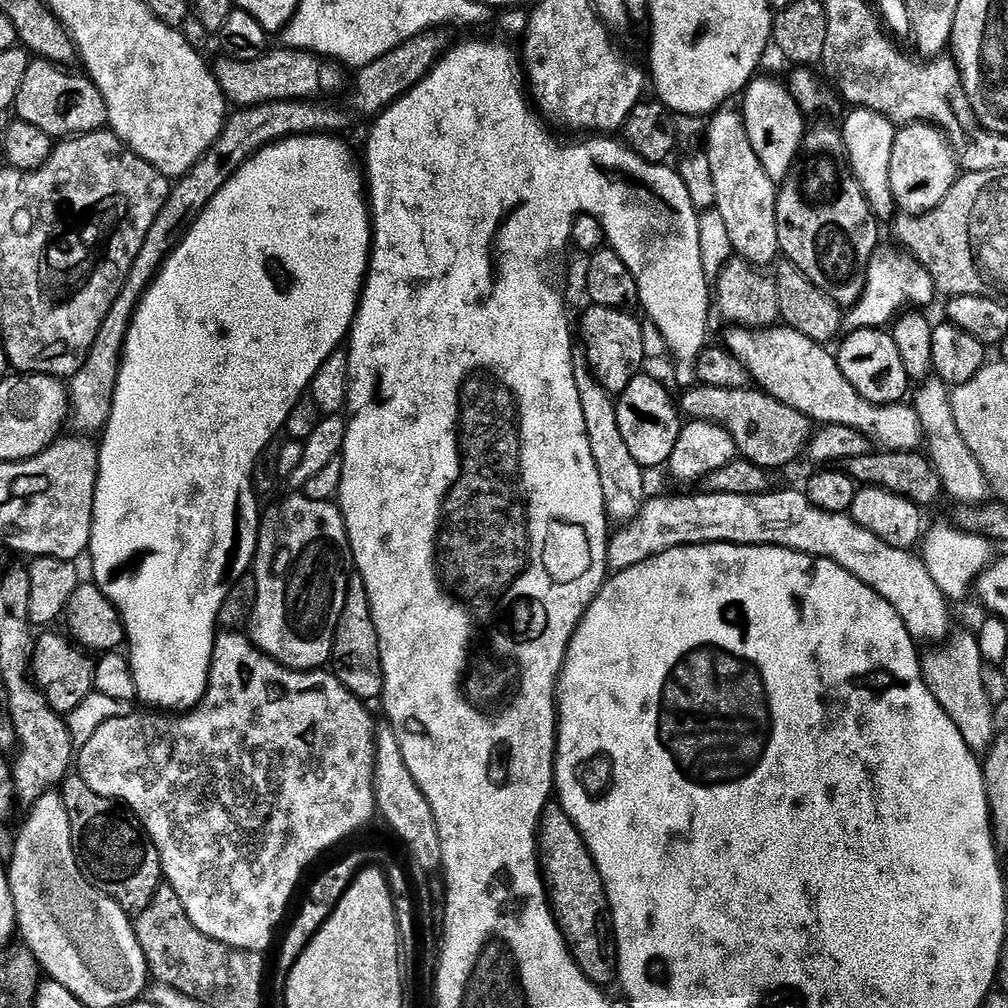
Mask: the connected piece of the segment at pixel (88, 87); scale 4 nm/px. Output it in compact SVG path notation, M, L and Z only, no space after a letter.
M33 59L29 63L26 78L22 82L20 93L14 105L15 115L53 138L71 138L83 136L85 132L101 131L109 121L107 104L103 100L98 86L87 75L79 72L79 76L76 72L68 71L72 70L59 64L51 64L49 60Z

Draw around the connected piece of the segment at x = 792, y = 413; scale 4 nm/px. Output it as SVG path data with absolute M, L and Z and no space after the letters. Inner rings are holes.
M697 383L683 389L678 407L689 421L701 420L718 426L730 434L741 457L754 462L760 468L775 470L795 462L807 449L814 431L813 421L798 410L778 402L767 391L755 392L755 387L723 388Z

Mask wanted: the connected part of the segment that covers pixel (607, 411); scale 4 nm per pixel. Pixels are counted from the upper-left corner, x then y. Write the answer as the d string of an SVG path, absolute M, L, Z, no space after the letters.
M577 363L574 378L578 382L578 394L582 398L582 414L586 414L590 450L594 454L594 462L598 466L598 474L602 478L604 507L613 521L632 522L644 509L645 469L641 468L638 462L634 462L634 458L626 446L626 438L622 438L622 430L618 430L616 400L613 393L609 392L597 379L591 363Z

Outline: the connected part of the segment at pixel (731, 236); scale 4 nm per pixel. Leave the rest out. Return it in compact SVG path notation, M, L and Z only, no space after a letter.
M724 106L720 113L708 124L708 146L706 153L709 160L709 174L712 175L711 187L716 190L716 208L725 220L724 228L728 231L728 240L739 257L757 262L756 260L772 260L781 255L778 242L778 222L776 221L777 181L766 174L758 154L754 154L754 146L750 146L748 131L744 125L744 117L732 106Z

